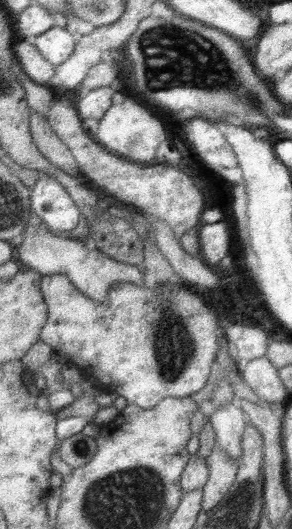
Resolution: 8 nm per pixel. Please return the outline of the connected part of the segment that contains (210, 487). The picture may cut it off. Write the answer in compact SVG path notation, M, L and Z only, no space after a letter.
M213 449L209 457L205 457L205 465L209 471L207 483L201 489L203 491L203 501L201 501L201 509L207 513L209 509L215 509L215 505L223 499L223 495L231 489L231 485L235 483L239 465L239 459L231 459L225 455L225 451L221 449Z

